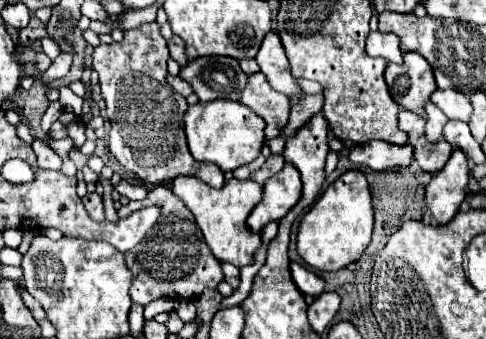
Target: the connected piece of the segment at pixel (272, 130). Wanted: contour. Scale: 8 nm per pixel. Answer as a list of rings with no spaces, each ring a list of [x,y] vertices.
[[[262,71],[248,77],[248,83],[240,95],[240,103],[244,103],[248,109],[252,109],[256,115],[260,115],[266,121],[268,141],[282,133],[284,123],[288,121],[290,101],[286,99],[286,95],[270,87]]]

